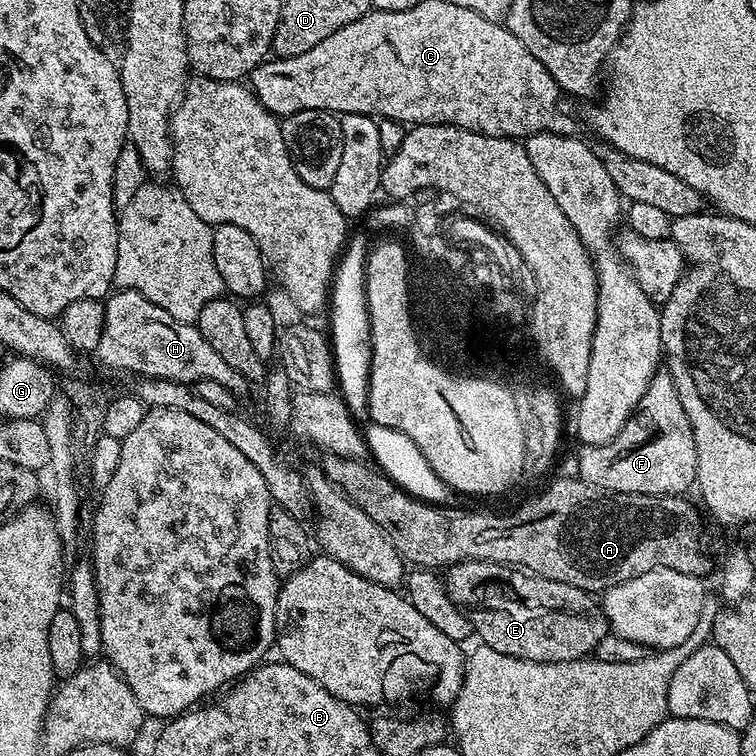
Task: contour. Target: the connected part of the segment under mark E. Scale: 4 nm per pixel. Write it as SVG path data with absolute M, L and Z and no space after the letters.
M464 560L447 569L446 583L452 599L468 611L479 643L514 658L534 663L582 660L591 657L596 644L610 632L603 611L589 593L506 564Z

